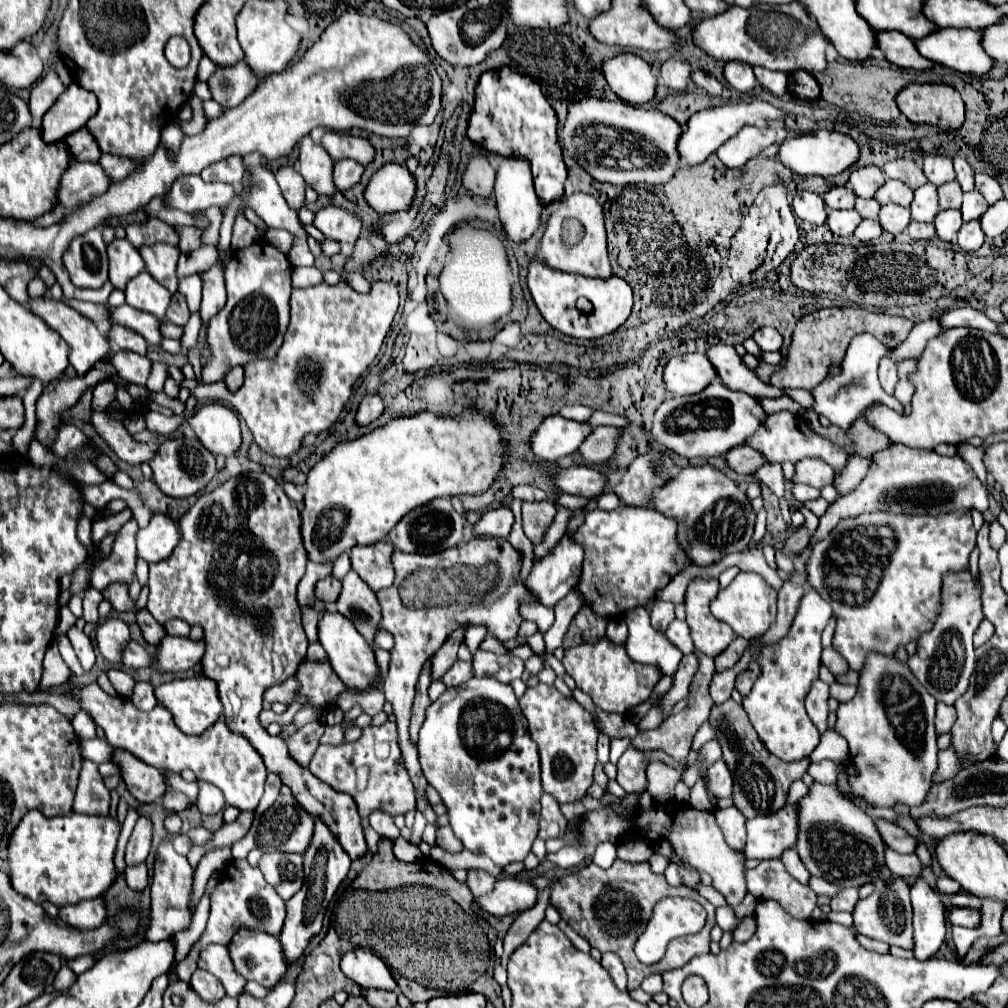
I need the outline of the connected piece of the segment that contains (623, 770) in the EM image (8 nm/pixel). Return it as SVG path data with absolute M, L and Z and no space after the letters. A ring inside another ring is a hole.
M628 746L628 750L618 760L618 784L626 792L646 792L648 790L648 778L646 778L646 766L650 764L648 752L642 752L638 748Z

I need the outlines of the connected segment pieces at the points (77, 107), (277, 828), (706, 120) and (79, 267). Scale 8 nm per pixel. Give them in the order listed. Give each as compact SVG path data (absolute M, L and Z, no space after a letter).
M72 82L42 118L44 142L56 142L60 138L66 138L74 130L80 130L96 114L96 110L96 94Z
M292 796L276 800L276 804L262 814L260 818L254 820L246 840L242 840L244 848L260 848L264 852L296 852L304 854L312 842L314 834L314 820L304 812L302 806Z
M756 98L754 102L740 102L740 104L724 104L718 108L708 108L708 110L700 110L696 112L684 126L680 138L678 138L678 154L680 154L680 164L682 166L696 166L702 164L712 152L718 150L720 144L726 142L726 138L732 138L742 126L752 124L752 120L764 118L764 120L784 120L788 114L780 108L776 108L770 102L764 102L760 98Z
M100 228L76 236L62 256L72 284L78 288L100 288L108 280L106 244Z

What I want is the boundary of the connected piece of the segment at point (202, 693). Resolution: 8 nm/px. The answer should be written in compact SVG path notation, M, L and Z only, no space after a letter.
M192 676L192 678L176 678L168 684L162 684L156 688L158 702L164 702L168 710L172 710L172 716L176 718L176 726L184 730L184 734L202 734L208 726L218 722L224 716L224 706L218 698L218 686L214 680L206 676Z

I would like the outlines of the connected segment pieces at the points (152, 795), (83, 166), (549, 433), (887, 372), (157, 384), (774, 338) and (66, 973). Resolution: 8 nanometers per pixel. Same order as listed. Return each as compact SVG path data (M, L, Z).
M116 750L114 762L122 768L122 780L126 782L128 790L132 792L132 796L136 800L140 800L144 804L154 804L154 802L162 800L168 786L162 778L160 770L140 762L138 758L132 758L132 754L128 754L124 750Z
M76 162L76 166L64 174L64 182L60 184L60 204L68 210L74 210L108 192L110 184L114 182L100 164Z
M550 416L536 430L536 436L532 438L532 450L538 458L554 462L562 456L578 452L580 444L590 434L592 434L592 426L588 422Z
M884 356L880 362L880 384L892 396L896 384L896 364L892 362L890 356Z
M152 362L152 370L150 370L150 376L148 376L148 390L150 392L160 392L164 382L168 378L168 366L164 362Z
M770 326L758 328L758 332L754 332L752 338L756 340L756 344L764 352L772 352L772 350L780 350L782 348L782 336L780 336L780 332L776 328L770 328Z
M62 964L62 968L58 970L58 974L54 978L54 988L56 990L68 990L74 982L76 982L76 974L66 964Z

